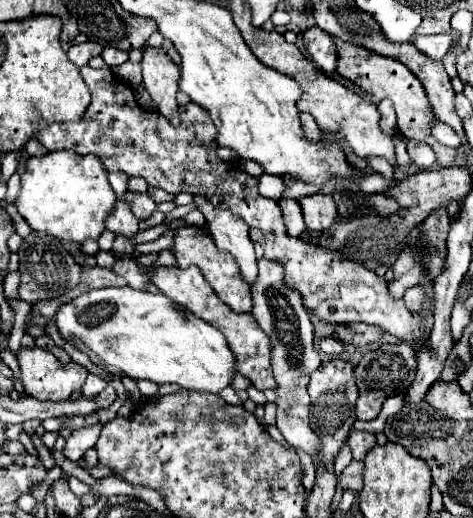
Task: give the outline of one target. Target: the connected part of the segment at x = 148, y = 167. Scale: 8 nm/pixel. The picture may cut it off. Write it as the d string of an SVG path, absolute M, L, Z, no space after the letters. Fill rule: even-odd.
M84 66L82 78L90 88L92 102L80 122L52 124L34 134L34 138L48 150L74 150L78 154L94 154L100 158L108 172L124 172L128 176L142 176L150 186L162 188L168 194L202 194L220 208L228 208L250 226L250 240L262 244L264 256L280 260L284 264L284 282L302 294L304 304L320 320L328 324L366 322L382 326L388 334L424 348L428 330L418 314L410 312L404 300L392 298L384 278L378 278L372 270L342 258L338 252L308 244L304 240L290 238L282 222L282 212L276 200L264 198L258 192L256 178L244 176L244 172L230 168L216 156L216 126L208 112L198 104L186 104L188 114L183 113L180 126L172 126L164 116L154 112L150 116L136 98L130 86L122 84L112 70Z

